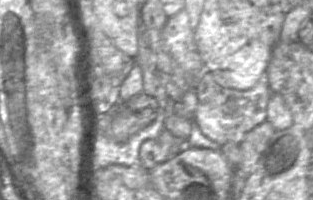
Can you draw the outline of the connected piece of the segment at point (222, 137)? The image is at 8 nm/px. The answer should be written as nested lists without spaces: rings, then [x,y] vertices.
[[[206,69],[198,75],[195,91],[193,118],[201,130],[219,143],[233,144],[240,144],[254,125],[266,119],[267,103],[272,93],[266,77],[251,88],[236,88],[223,85]]]

